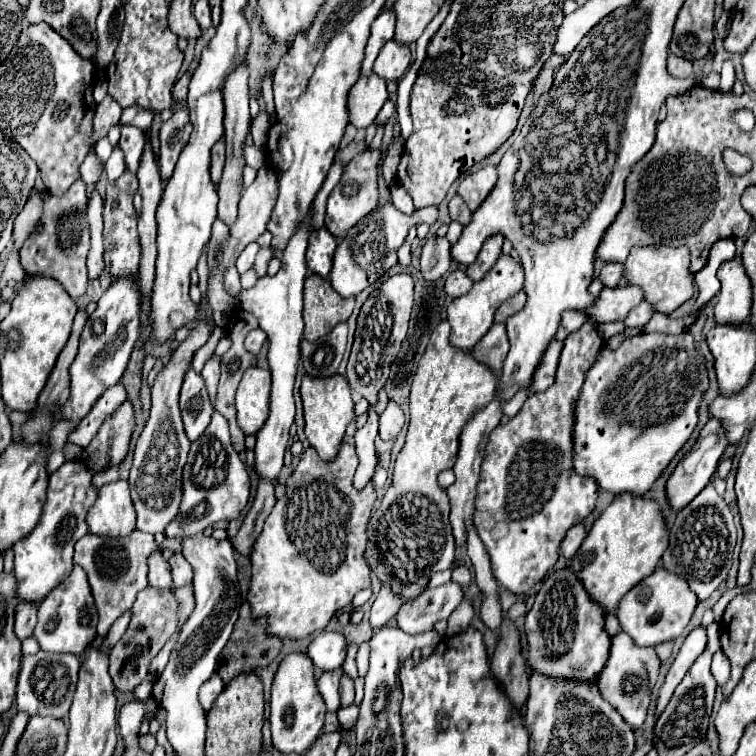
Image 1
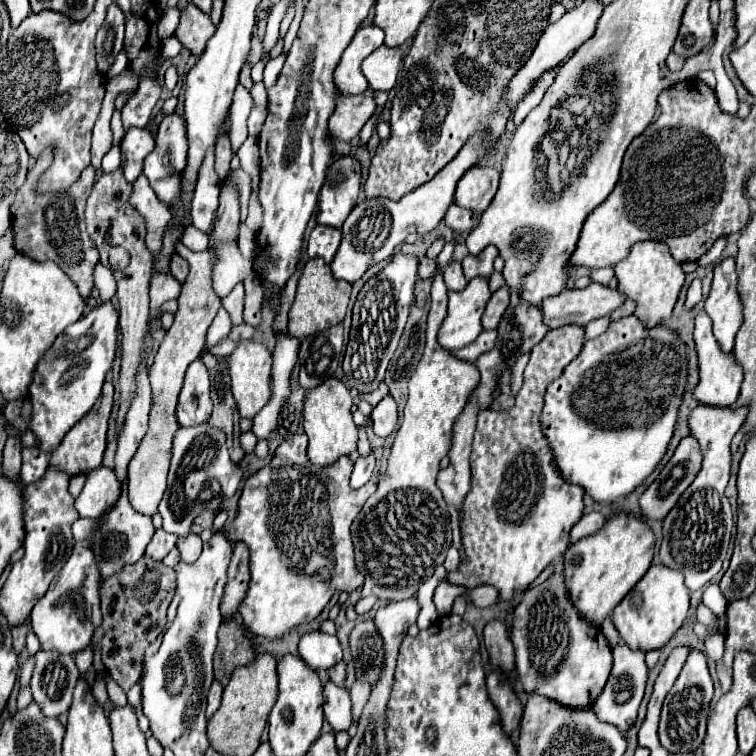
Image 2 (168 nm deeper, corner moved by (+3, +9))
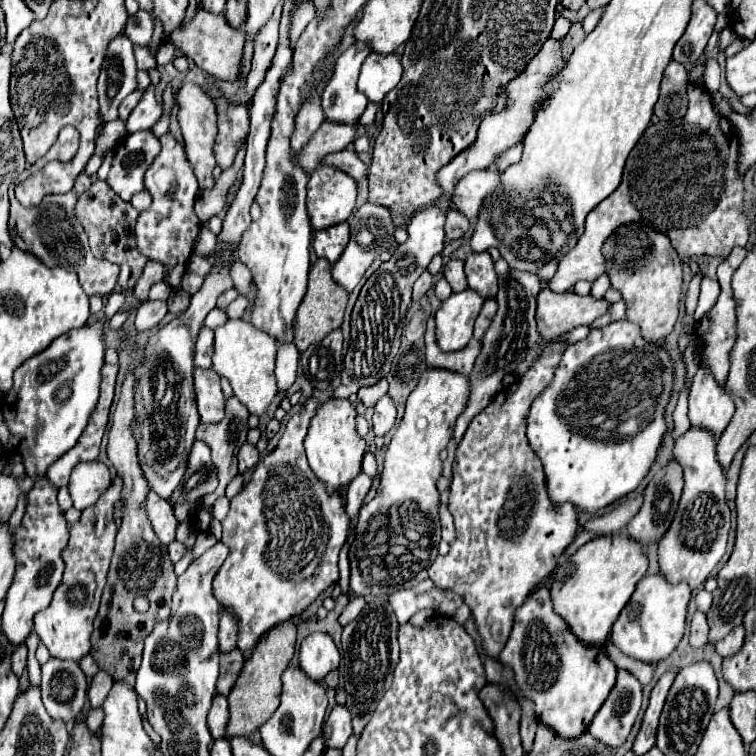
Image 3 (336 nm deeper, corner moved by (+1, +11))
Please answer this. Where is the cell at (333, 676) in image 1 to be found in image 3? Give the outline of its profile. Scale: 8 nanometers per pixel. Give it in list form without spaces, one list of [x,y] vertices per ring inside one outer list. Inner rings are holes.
[[[334,706],[328,714],[328,720],[324,724],[322,732],[328,748],[342,750],[346,740],[352,736],[352,716],[346,706]]]

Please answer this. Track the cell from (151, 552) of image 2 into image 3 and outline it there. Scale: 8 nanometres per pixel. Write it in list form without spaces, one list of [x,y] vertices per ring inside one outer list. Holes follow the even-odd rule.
[[[150,492],[148,502],[146,502],[146,512],[148,512],[152,528],[154,528],[156,536],[160,538],[160,542],[170,544],[174,540],[174,534],[178,528],[178,520],[174,516],[172,504],[168,500],[162,500],[158,494]]]

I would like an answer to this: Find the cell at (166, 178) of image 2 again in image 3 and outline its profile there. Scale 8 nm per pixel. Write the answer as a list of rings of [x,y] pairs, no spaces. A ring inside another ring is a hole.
[[[168,132],[160,138],[162,150],[152,166],[146,170],[146,190],[152,196],[152,204],[148,210],[140,212],[134,228],[134,238],[138,250],[154,262],[164,264],[166,268],[166,282],[178,290],[182,276],[188,268],[188,258],[192,254],[194,242],[200,234],[200,220],[194,212],[194,200],[198,196],[198,182],[196,176],[186,160],[184,148],[174,140]]]

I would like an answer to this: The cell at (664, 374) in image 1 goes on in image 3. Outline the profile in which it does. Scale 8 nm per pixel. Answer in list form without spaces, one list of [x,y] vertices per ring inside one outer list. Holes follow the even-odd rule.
[[[626,318],[602,330],[592,330],[582,342],[564,350],[552,382],[534,398],[526,418],[526,436],[530,448],[542,460],[548,496],[554,506],[570,502],[584,512],[596,512],[630,494],[642,482],[666,432],[662,414],[672,392],[672,380],[674,364],[668,352],[642,340],[638,326]]]

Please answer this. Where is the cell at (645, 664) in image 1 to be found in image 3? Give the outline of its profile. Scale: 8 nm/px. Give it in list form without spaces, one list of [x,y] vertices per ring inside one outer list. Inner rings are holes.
[[[618,670],[618,682],[610,692],[606,704],[594,716],[588,732],[616,750],[624,744],[632,730],[632,724],[640,712],[642,684],[626,670]]]

